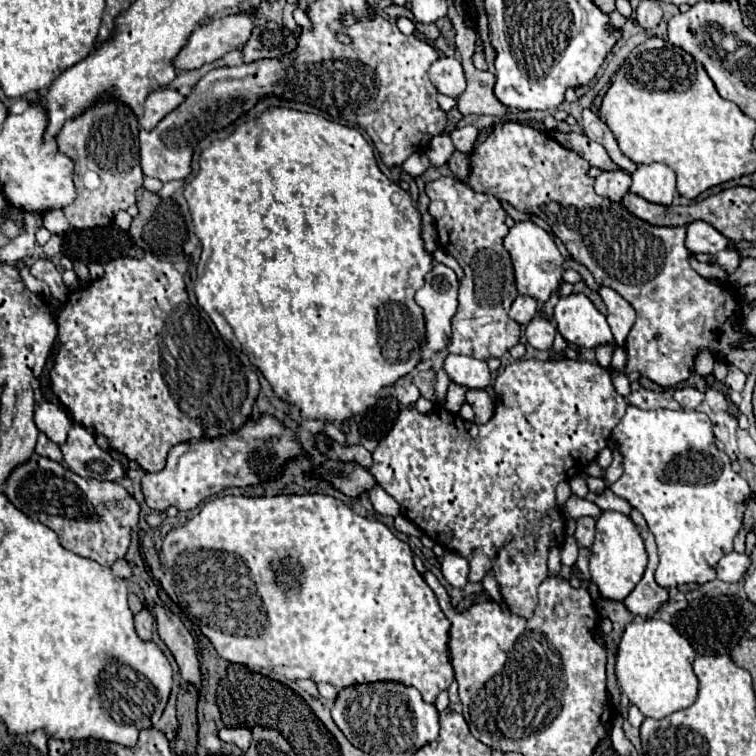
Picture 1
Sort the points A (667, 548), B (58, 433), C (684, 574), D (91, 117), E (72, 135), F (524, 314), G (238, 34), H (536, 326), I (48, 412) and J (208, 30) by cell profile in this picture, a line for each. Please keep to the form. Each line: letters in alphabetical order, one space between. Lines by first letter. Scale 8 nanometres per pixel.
A C
B I
D E
F
G J
H

